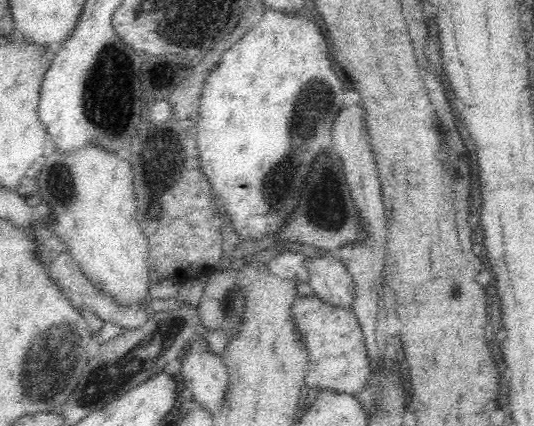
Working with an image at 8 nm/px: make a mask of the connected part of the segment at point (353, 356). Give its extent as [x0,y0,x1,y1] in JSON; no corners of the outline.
[290,294,370,395]

